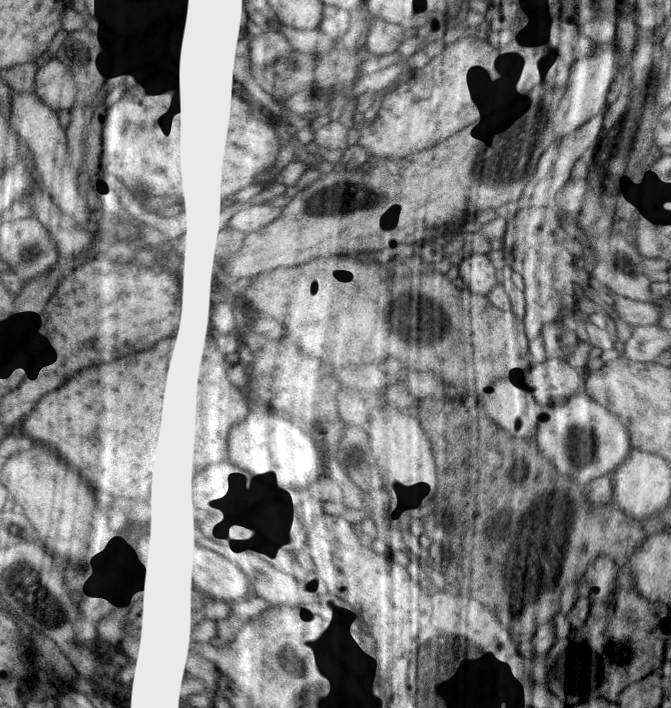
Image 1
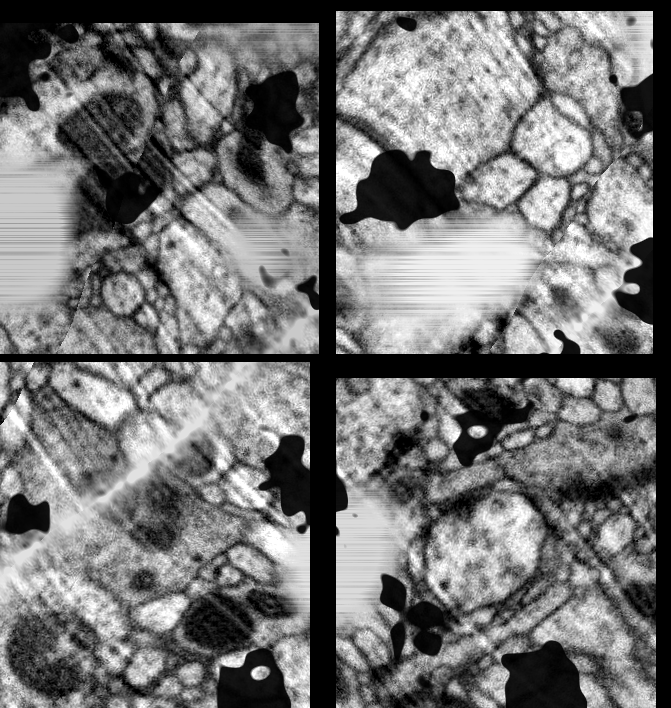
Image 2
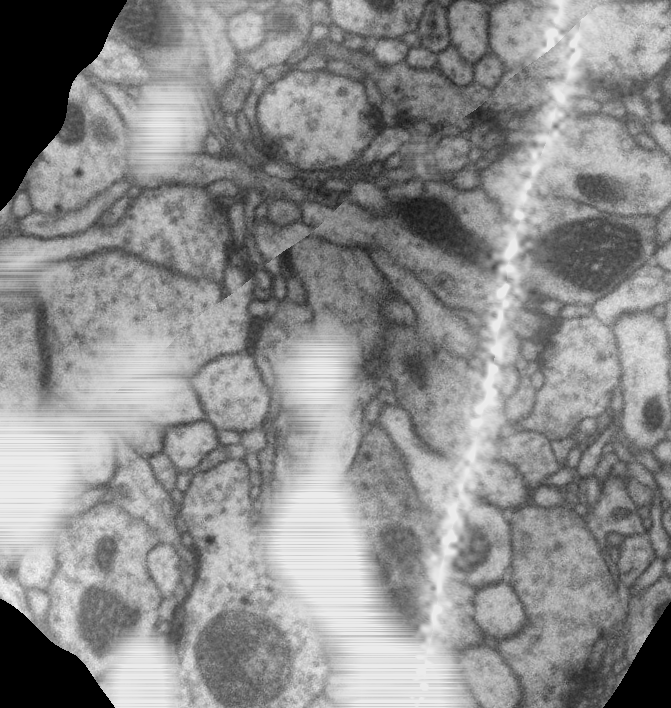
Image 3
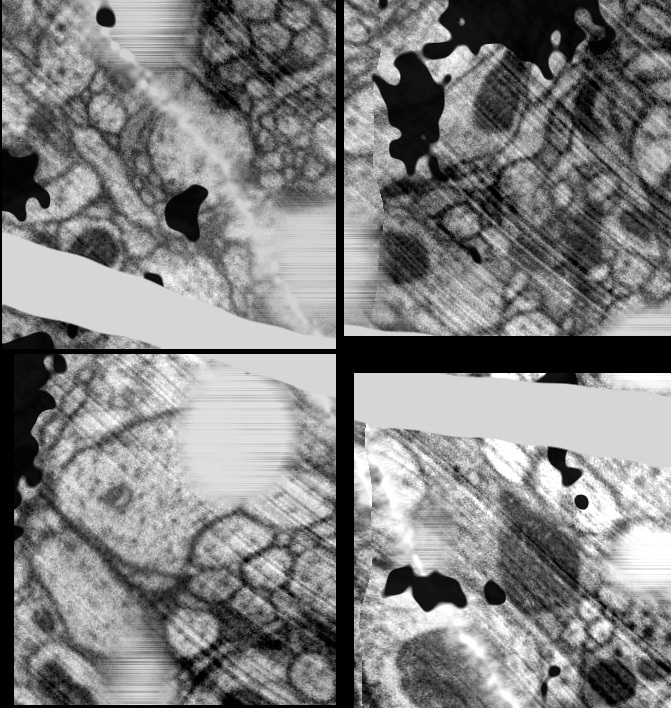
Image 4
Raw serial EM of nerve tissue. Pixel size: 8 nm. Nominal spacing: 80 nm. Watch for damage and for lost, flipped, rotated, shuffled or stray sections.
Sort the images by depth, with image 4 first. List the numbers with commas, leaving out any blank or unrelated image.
4, 1, 3, 2

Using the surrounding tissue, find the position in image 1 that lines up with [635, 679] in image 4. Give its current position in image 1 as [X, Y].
[603, 666]

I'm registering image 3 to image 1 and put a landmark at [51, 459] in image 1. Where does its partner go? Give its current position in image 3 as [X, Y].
[25, 328]

